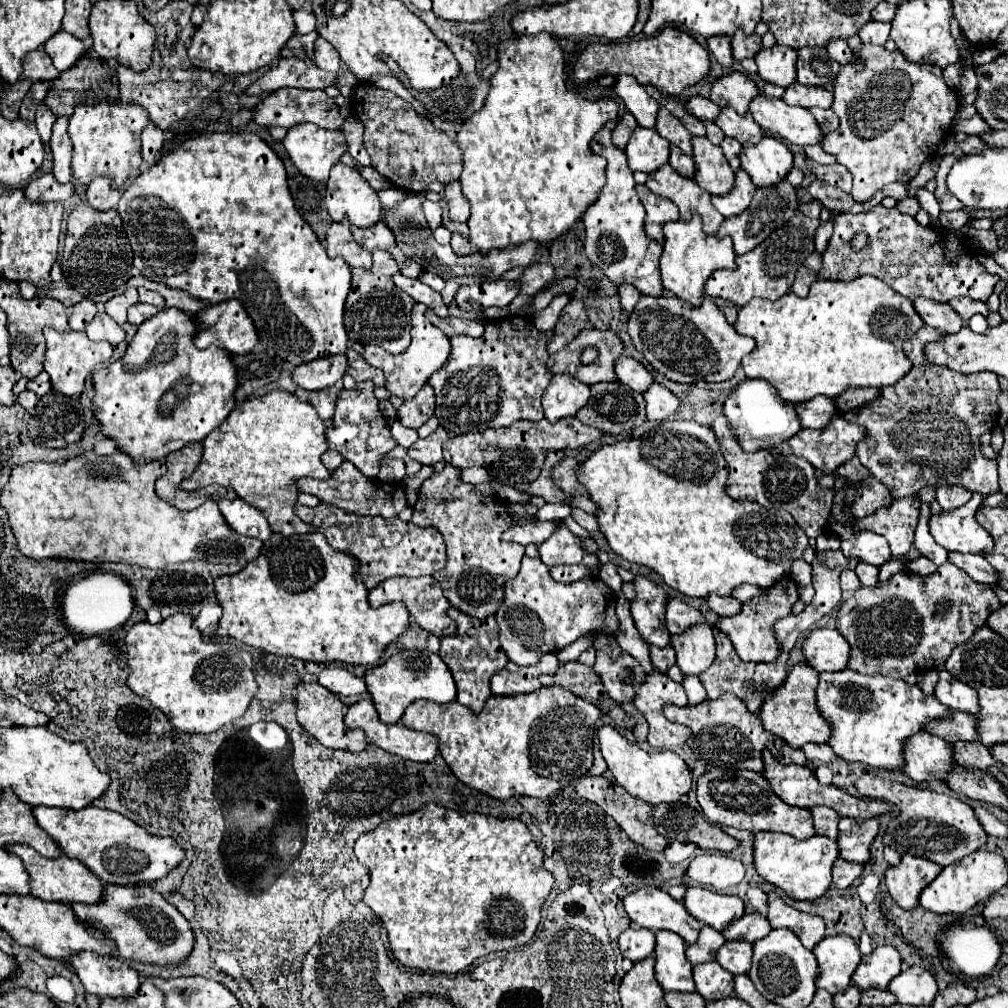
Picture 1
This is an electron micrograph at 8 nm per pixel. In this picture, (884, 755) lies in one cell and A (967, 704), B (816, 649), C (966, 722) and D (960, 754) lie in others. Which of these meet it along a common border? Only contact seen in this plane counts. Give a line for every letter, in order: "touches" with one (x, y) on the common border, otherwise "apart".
A: touches (941, 701)
B: touches (832, 671)
C: touches (937, 719)
D: apart

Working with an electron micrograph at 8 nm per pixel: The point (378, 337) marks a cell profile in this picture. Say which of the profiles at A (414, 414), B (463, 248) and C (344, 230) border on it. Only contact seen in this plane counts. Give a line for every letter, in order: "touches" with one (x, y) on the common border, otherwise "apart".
A: apart
B: apart
C: touches (365, 268)

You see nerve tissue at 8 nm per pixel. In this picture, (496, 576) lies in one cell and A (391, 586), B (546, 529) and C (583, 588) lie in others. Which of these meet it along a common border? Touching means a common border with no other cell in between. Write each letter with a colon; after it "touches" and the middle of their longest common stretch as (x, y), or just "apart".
A: touches (441, 590)
B: touches (509, 527)
C: touches (505, 583)

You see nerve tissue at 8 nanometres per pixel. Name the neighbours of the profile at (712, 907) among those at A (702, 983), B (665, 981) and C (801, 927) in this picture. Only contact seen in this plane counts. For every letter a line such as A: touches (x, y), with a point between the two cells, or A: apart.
A: apart
B: apart
C: apart

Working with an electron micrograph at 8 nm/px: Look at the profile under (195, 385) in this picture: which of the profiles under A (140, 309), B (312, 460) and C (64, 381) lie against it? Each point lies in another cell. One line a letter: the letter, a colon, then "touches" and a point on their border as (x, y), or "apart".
A: touches (148, 318)
B: touches (221, 422)
C: touches (99, 365)

